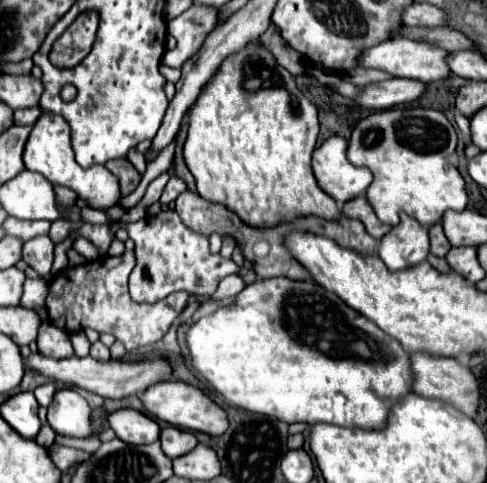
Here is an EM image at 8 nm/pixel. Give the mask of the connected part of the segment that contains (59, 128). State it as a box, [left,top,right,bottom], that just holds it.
[24,113,120,209]

